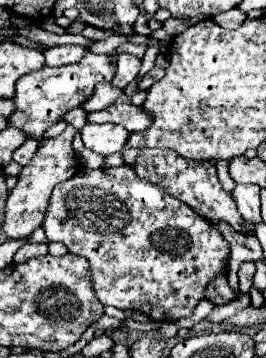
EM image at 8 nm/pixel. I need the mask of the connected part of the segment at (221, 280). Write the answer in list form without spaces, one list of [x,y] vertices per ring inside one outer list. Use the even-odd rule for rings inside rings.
[[[228,267],[222,271],[222,275],[218,275],[208,283],[204,299],[212,301],[214,305],[226,305],[236,299],[236,291],[228,285]]]

